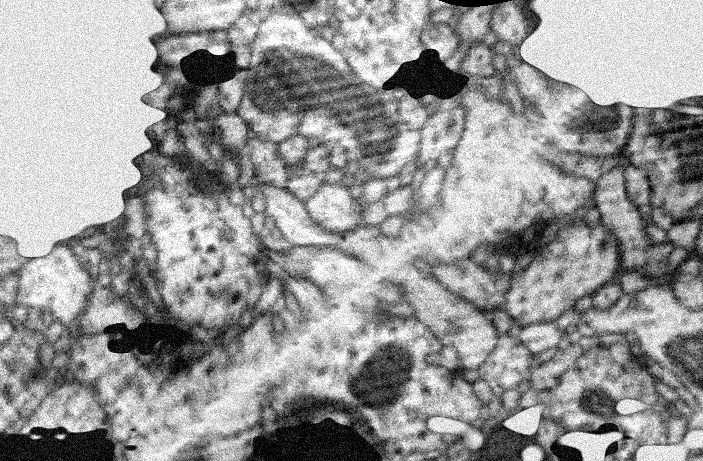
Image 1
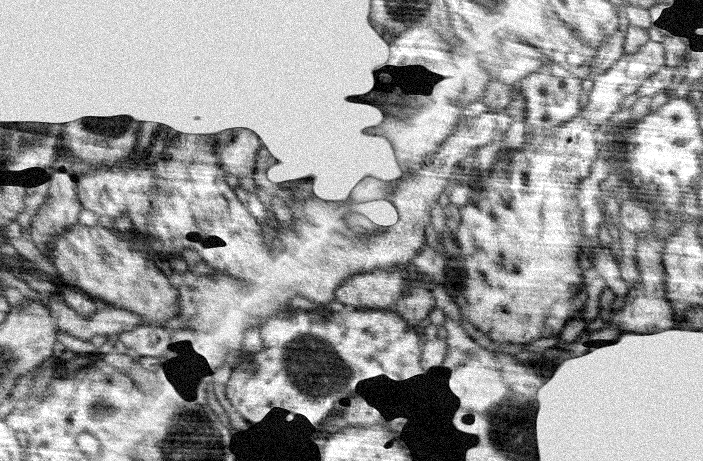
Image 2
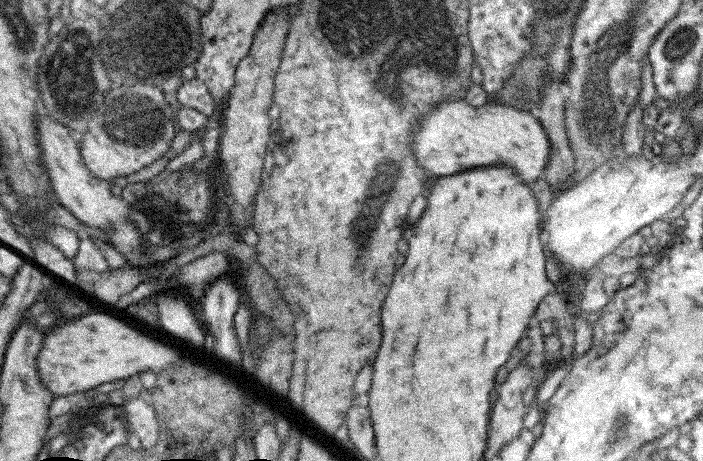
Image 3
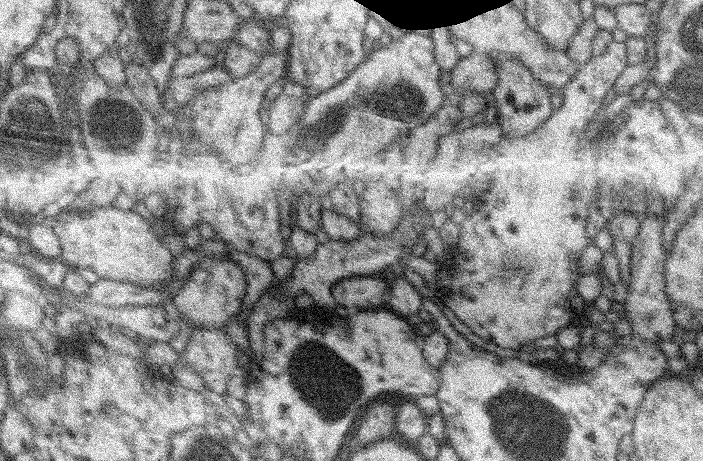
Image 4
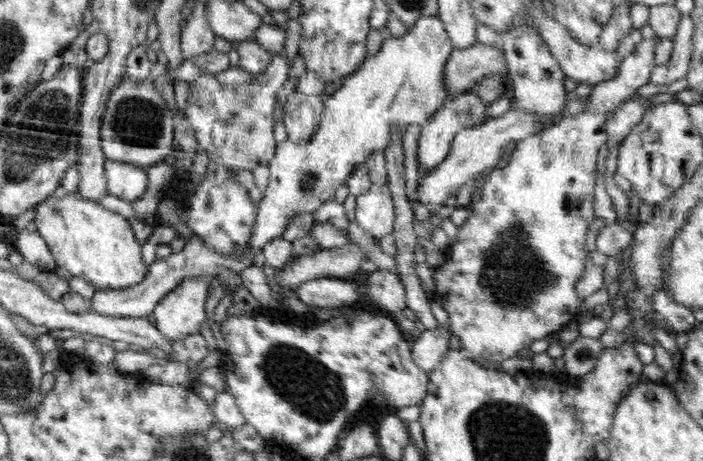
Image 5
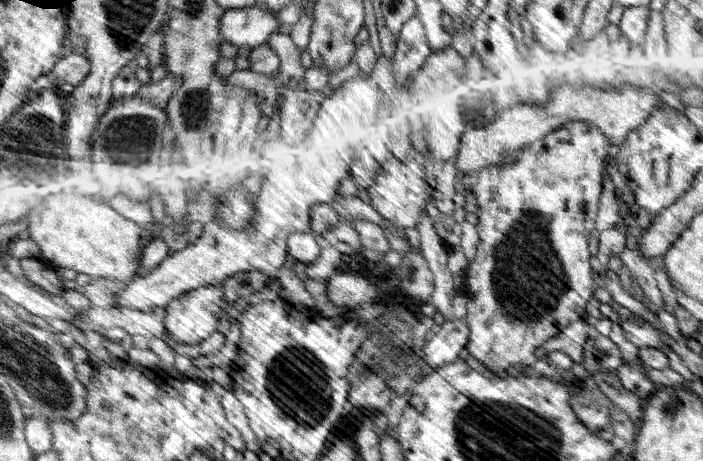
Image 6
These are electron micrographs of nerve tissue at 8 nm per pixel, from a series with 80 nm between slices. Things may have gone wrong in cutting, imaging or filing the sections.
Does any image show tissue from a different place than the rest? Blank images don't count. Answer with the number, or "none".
3

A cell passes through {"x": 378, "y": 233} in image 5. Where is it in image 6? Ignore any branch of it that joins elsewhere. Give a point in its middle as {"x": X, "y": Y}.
{"x": 399, "y": 195}

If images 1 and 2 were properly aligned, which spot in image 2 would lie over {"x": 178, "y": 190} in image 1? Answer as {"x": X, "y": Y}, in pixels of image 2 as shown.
{"x": 522, "y": 184}

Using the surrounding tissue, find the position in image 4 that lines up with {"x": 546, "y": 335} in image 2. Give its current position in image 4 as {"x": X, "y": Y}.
{"x": 541, "y": 336}

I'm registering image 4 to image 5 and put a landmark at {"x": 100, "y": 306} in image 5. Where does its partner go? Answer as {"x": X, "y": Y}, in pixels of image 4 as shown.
{"x": 105, "y": 293}

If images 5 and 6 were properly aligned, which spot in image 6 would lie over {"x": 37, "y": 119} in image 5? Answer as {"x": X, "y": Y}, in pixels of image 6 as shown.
{"x": 21, "y": 142}

